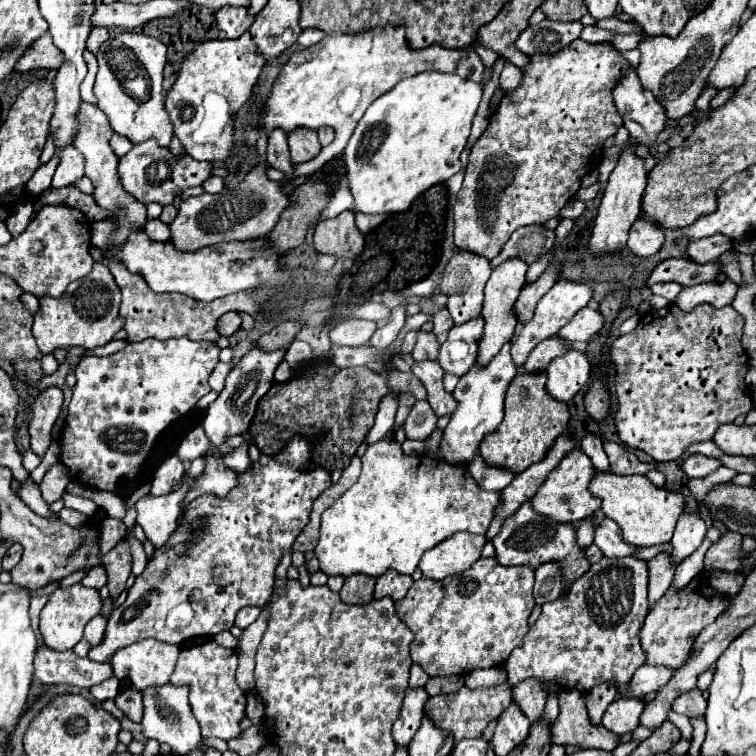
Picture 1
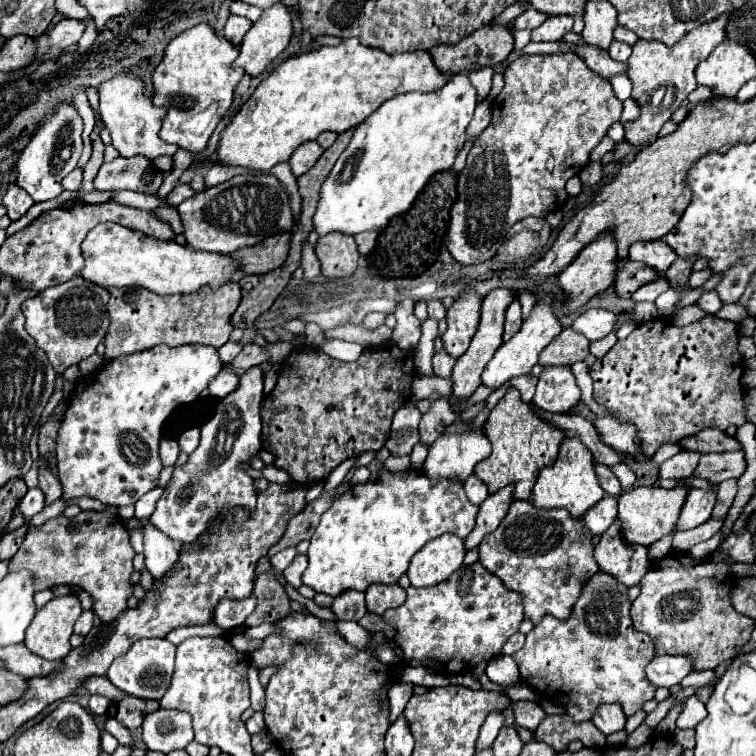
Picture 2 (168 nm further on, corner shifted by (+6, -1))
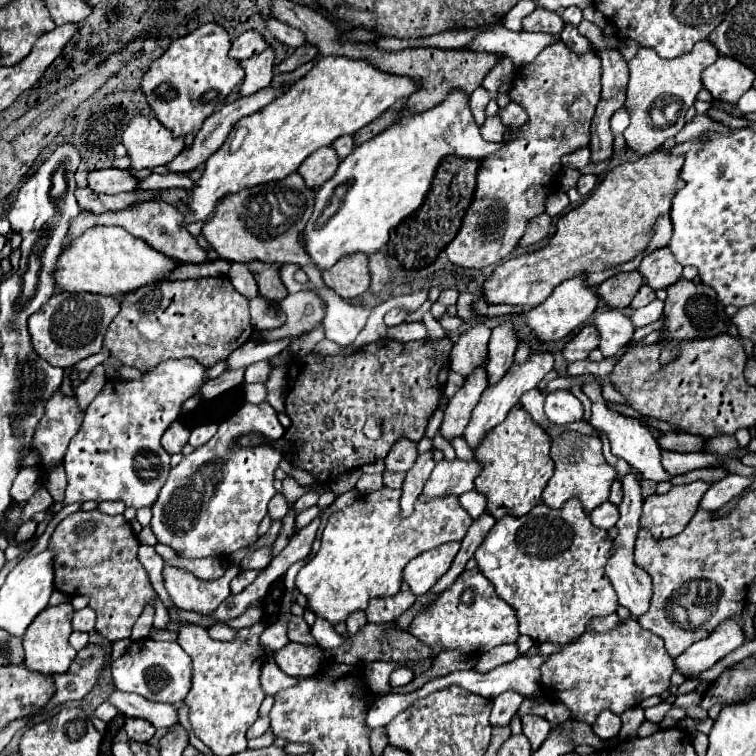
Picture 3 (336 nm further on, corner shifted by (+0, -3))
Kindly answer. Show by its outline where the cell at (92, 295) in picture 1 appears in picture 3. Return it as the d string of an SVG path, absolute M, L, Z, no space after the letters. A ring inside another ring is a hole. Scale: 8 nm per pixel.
M55 293L29 317L29 333L35 351L55 367L71 367L77 361L101 351L103 335L119 313L119 299L91 293Z

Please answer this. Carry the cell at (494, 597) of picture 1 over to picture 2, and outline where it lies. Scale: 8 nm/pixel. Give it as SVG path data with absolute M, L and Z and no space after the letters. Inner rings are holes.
M481 563L461 567L455 575L433 587L409 587L407 601L401 607L385 611L383 619L395 629L395 643L403 651L403 661L411 667L425 667L439 675L465 673L475 669L483 661L501 655L503 643L519 631L519 625L523 621L521 599L517 599L517 595L513 595L511 591L505 591L505 587L501 587L501 581L495 575L489 575L481 567Z

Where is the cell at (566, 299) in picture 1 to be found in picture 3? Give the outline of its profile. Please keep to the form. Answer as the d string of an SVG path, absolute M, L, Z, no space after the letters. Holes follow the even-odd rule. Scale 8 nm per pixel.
M533 351L523 363L513 363L513 367L501 377L499 383L495 385L489 385L483 395L481 395L481 401L479 405L473 409L473 415L471 415L471 421L463 433L465 441L469 443L471 449L475 449L481 439L487 435L487 431L491 431L495 425L499 425L507 413L511 411L511 407L515 407L519 403L519 397L529 391L529 389L535 389L539 385L539 381L553 369L553 353L551 351Z

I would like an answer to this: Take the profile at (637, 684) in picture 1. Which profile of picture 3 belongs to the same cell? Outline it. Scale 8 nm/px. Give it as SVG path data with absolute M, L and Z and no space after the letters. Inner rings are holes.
M743 613L723 621L711 633L711 637L691 645L683 655L675 659L675 671L679 671L683 677L699 675L713 667L721 657L731 653L743 643Z

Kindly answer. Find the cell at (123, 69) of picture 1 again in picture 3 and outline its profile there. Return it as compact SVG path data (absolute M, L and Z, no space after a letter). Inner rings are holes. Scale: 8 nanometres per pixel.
M141 113L129 119L121 143L131 159L131 169L137 171L167 165L183 151L183 137L173 137L155 117L145 117Z

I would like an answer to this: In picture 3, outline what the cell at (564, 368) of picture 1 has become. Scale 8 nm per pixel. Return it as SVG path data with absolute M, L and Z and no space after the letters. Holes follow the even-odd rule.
M557 389L545 395L545 413L551 423L565 425L583 419L583 405L569 389Z

